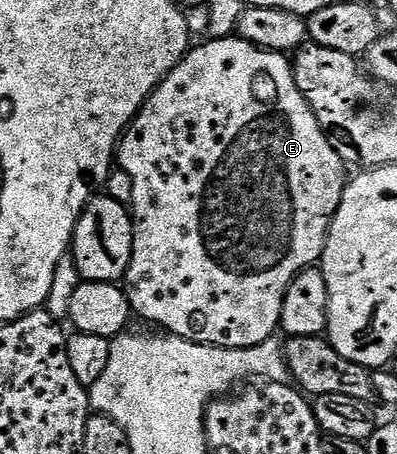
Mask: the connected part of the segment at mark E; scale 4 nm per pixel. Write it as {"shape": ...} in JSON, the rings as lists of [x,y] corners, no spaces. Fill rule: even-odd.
{"shape":[[[231,36],[206,40],[203,46],[195,45],[168,72],[168,76],[148,96],[140,112],[127,126],[116,151],[116,162],[132,176],[132,217],[134,219],[134,243],[132,260],[126,270],[124,289],[130,309],[146,322],[163,326],[167,335],[199,342],[205,346],[223,346],[243,350],[271,341],[274,330],[279,329],[284,308],[284,296],[292,280],[302,270],[311,269],[321,259],[326,246],[326,234],[330,221],[338,210],[343,192],[346,191],[347,163],[334,151],[334,145],[320,128],[312,108],[304,100],[300,88],[296,88],[294,67],[285,54],[262,50],[243,38]]]}

